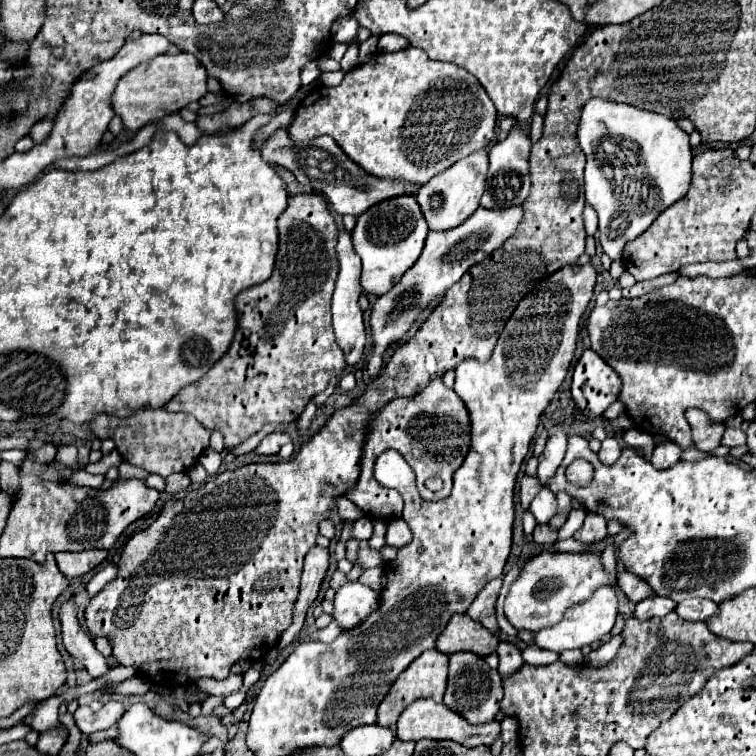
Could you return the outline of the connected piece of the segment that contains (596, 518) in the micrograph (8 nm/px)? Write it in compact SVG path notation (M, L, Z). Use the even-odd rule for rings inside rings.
M588 515L584 525L574 533L574 539L580 543L598 543L606 537L606 519L600 515Z

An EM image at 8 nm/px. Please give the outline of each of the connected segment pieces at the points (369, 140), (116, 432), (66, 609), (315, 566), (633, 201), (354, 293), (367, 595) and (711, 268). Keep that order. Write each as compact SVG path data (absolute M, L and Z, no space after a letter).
M406 47L396 53L378 51L368 63L350 69L340 85L318 85L314 93L316 95L300 103L290 125L290 137L304 141L316 135L330 135L358 167L380 179L426 183L458 159L488 147L496 137L496 109L480 81L460 65L428 59L428 55L416 47Z
M164 407L140 409L128 417L98 415L90 423L90 429L96 433L98 439L106 439L106 437L114 439L116 449L126 461L146 469L148 473L158 473L162 477L188 471L194 463L198 463L202 451L208 447L212 433L194 415L170 413Z
M66 601L60 607L60 623L62 623L62 643L66 651L72 657L76 657L94 679L108 673L110 665L106 657L100 655L100 651L96 651L90 635L80 627L76 619L76 607L72 601Z
M314 545L306 559L304 559L304 571L302 571L302 585L300 585L300 595L298 595L298 601L294 605L294 621L292 625L282 633L280 641L278 641L278 649L284 649L288 647L298 631L302 629L302 623L304 623L304 617L306 617L306 611L308 607L314 603L314 599L318 597L318 589L320 589L320 583L326 575L326 569L328 569L328 549L326 547L320 547L320 545Z
M592 97L582 109L578 123L578 143L586 155L586 203L590 203L598 213L600 245L610 259L620 259L622 249L630 239L642 235L664 209L686 195L692 177L692 147L688 143L688 135L676 125L674 119L666 115L628 103L612 103L604 97Z
M342 227L338 229L336 253L338 253L340 271L338 271L338 279L336 279L336 287L334 287L334 295L332 295L332 325L334 325L336 341L338 341L338 345L342 347L344 355L346 355L346 365L354 365L354 363L358 363L358 359L364 351L364 343L366 343L362 309L358 307L358 297L362 293L362 287L360 287L362 261L360 261L360 257L356 255L356 251L352 247L352 233L342 229Z
M346 581L334 597L334 619L340 623L342 629L354 627L360 623L360 619L366 619L372 611L376 611L380 605L380 595L358 583L358 581Z
M736 257L732 261L722 261L722 263L698 263L698 265L688 265L680 271L680 275L696 277L696 275L708 275L708 277L730 277L740 271L746 271L742 261Z

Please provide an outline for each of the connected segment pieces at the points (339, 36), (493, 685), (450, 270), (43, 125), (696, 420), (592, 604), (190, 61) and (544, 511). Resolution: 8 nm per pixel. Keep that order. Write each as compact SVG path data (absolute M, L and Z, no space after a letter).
M348 15L348 17L338 19L338 21L332 25L332 37L334 37L334 41L338 41L338 43L352 41L352 39L356 39L358 29L360 29L360 25L356 23L356 17L354 17L354 15Z
M452 653L450 655L450 673L448 673L448 689L444 695L444 705L452 711L460 713L468 723L482 725L494 721L500 711L502 699L502 679L498 671L490 669L484 657L474 653Z
M478 207L468 221L460 223L460 227L454 227L452 231L430 231L424 251L420 259L404 273L400 283L392 287L392 291L380 295L376 303L372 305L370 315L370 329L374 339L372 357L368 361L368 373L376 377L382 369L382 357L386 349L394 343L398 343L408 329L416 323L416 319L432 307L436 299L440 299L474 263L480 263L484 257L488 257L494 249L498 249L516 229L516 225L522 219L522 207L510 207L510 209L482 209Z
M40 119L40 123L36 123L30 131L30 137L34 139L34 143L40 143L42 139L46 139L52 131L52 119Z
M688 409L686 419L692 427L696 449L710 453L722 443L722 435L726 431L724 423L712 423L700 409Z
M608 585L598 587L594 591L594 595L590 599L586 599L584 603L568 607L568 611L564 613L564 619L560 623L536 631L534 633L534 645L538 645L540 649L556 651L556 653L562 653L566 649L580 649L584 645L592 645L594 641L598 641L600 637L604 637L606 633L612 631L614 621L616 621L616 609L618 609L616 591Z
M192 53L178 55L156 55L150 61L140 63L134 71L128 71L116 85L112 93L112 109L122 117L124 127L138 131L150 121L158 121L170 113L184 109L188 103L198 101L206 93L206 71L204 65Z
M540 489L534 501L530 503L530 513L536 517L538 523L548 523L550 517L556 513L556 497L548 489Z

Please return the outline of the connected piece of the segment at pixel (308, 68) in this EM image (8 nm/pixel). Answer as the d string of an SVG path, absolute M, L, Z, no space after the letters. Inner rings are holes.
M310 61L308 65L304 65L304 67L302 67L302 73L300 73L302 85L304 85L304 87L306 87L306 85L310 85L314 79L318 79L318 75L320 75L320 71L318 71L316 61Z

